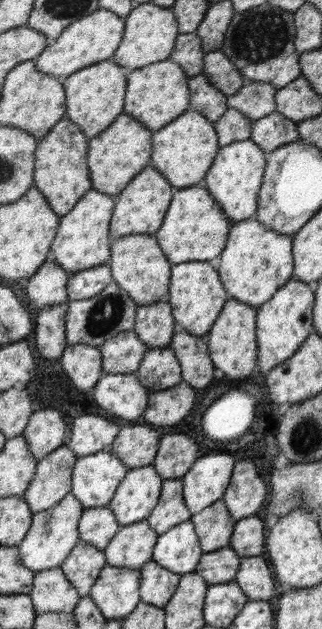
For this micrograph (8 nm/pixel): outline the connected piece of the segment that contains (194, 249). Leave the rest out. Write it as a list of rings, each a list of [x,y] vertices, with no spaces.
[[[202,184],[175,189],[167,213],[154,234],[172,264],[204,261],[215,263],[226,245],[232,221]]]

